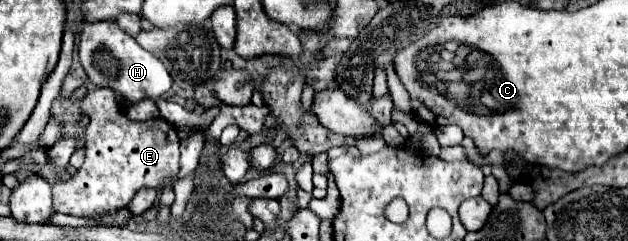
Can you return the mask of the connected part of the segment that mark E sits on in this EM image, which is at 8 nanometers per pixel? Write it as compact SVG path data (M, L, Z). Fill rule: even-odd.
M95 89L81 101L83 113L91 119L85 131L85 163L73 173L73 209L65 215L105 217L129 205L141 187L163 189L167 181L177 181L179 175L179 137L177 129L165 119L131 121L117 109L111 89Z

